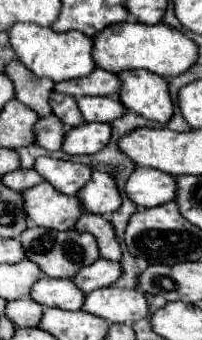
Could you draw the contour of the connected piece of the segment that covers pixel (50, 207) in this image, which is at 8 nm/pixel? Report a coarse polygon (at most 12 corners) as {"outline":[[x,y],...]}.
{"outline":[[48,181],[22,195],[28,217],[56,231],[74,229],[84,213],[76,195]]}

